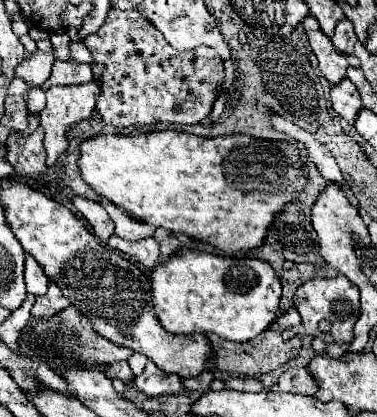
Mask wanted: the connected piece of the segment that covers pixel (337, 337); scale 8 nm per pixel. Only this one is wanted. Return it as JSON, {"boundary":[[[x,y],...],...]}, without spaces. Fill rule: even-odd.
{"boundary":[[[338,275],[338,277],[332,277],[332,279],[316,277],[316,279],[306,281],[294,293],[294,305],[296,305],[296,309],[302,317],[300,333],[310,335],[310,337],[320,337],[326,343],[330,343],[330,341],[350,343],[352,337],[354,337],[354,323],[358,321],[358,315],[360,315],[360,301],[358,299],[360,299],[358,289],[344,275]],[[322,319],[332,323],[328,333],[322,333],[318,329],[318,323]]]}

